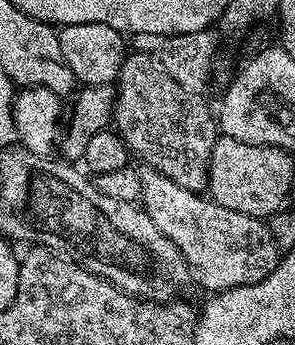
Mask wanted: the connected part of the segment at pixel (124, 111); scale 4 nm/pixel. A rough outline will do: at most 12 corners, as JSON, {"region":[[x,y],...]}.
{"region":[[124,55],[114,127],[202,193],[216,113],[156,56]]}

